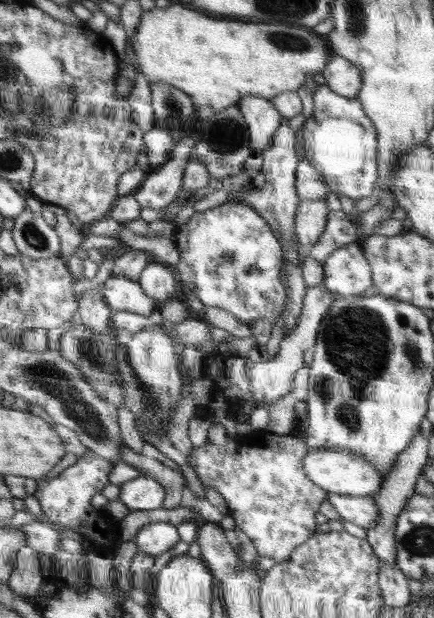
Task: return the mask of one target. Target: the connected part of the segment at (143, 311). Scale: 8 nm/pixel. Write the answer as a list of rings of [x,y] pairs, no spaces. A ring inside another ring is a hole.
[[[112,274],[102,287],[101,292],[111,310],[151,316],[157,306],[157,300],[147,296],[138,281],[124,276]]]

